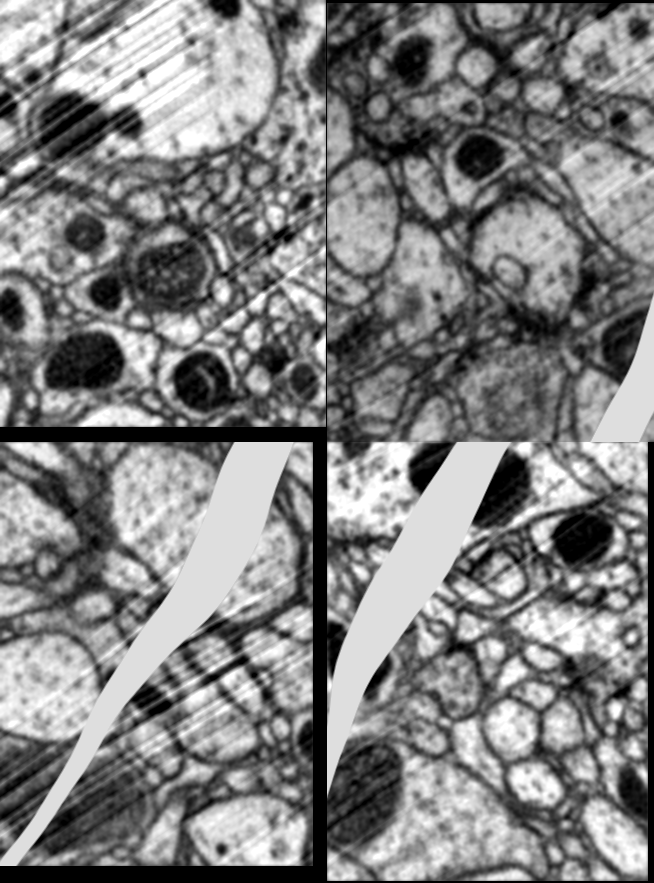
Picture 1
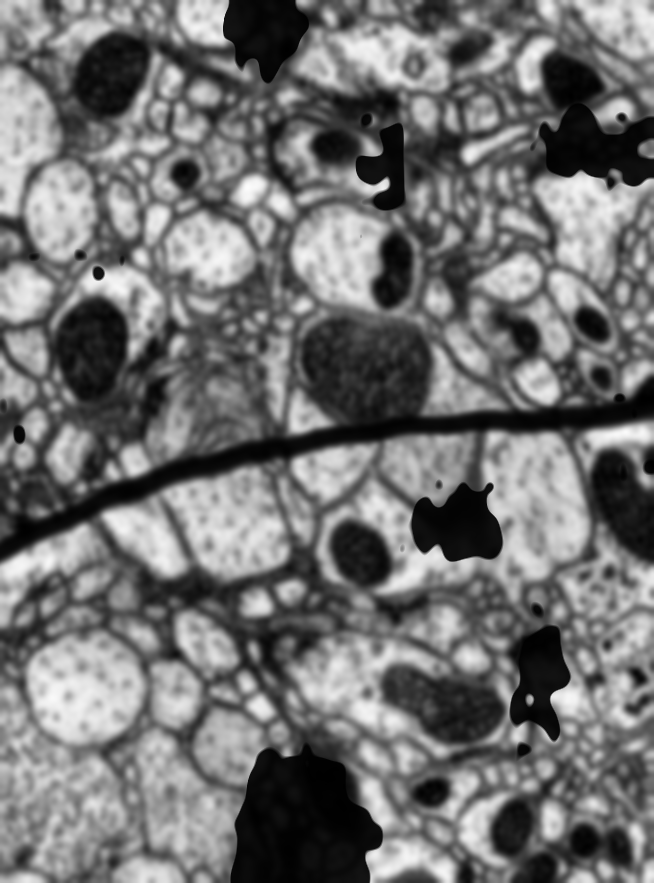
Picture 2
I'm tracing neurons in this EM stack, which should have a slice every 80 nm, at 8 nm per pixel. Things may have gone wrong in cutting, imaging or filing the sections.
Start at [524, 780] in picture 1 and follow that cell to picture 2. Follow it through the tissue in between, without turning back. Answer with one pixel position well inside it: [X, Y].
[539, 382]

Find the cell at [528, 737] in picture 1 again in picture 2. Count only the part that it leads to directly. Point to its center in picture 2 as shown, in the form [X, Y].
[516, 280]

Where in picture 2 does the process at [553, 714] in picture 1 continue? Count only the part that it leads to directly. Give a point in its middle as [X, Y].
[539, 328]

